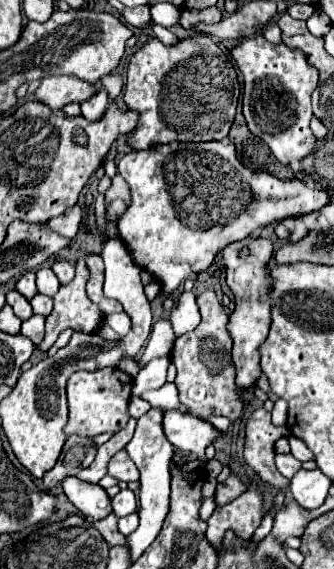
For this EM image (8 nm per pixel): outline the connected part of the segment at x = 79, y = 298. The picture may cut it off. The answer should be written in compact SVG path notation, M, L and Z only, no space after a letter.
M79 258L77 276L73 278L73 282L61 286L59 292L53 296L55 308L47 316L45 340L39 344L41 350L49 350L55 344L59 332L65 328L81 332L95 332L99 328L103 318L97 304L87 300L85 284L87 284L87 266L85 260Z

